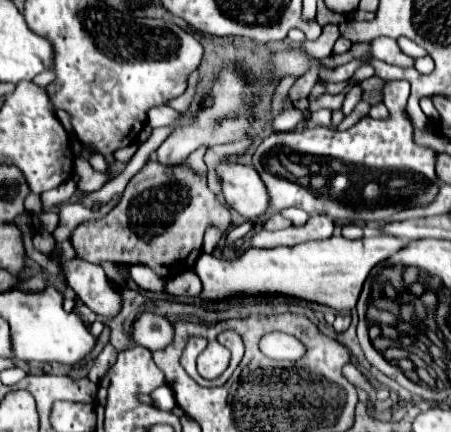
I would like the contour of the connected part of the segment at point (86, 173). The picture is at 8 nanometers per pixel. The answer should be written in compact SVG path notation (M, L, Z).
M76 158L76 174L80 176L80 184L78 186L84 192L88 192L88 190L100 190L112 178L112 172L110 170L98 172L86 160L80 160L80 158Z

